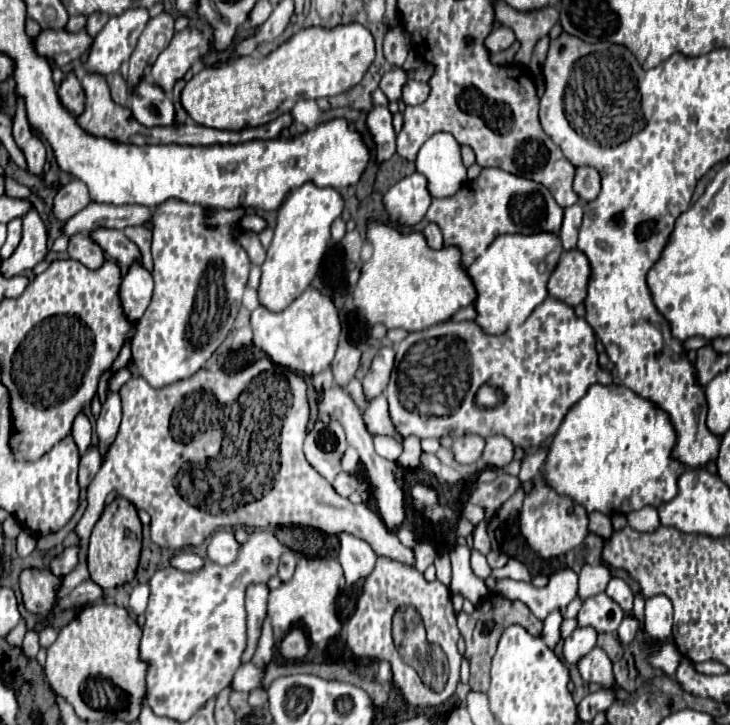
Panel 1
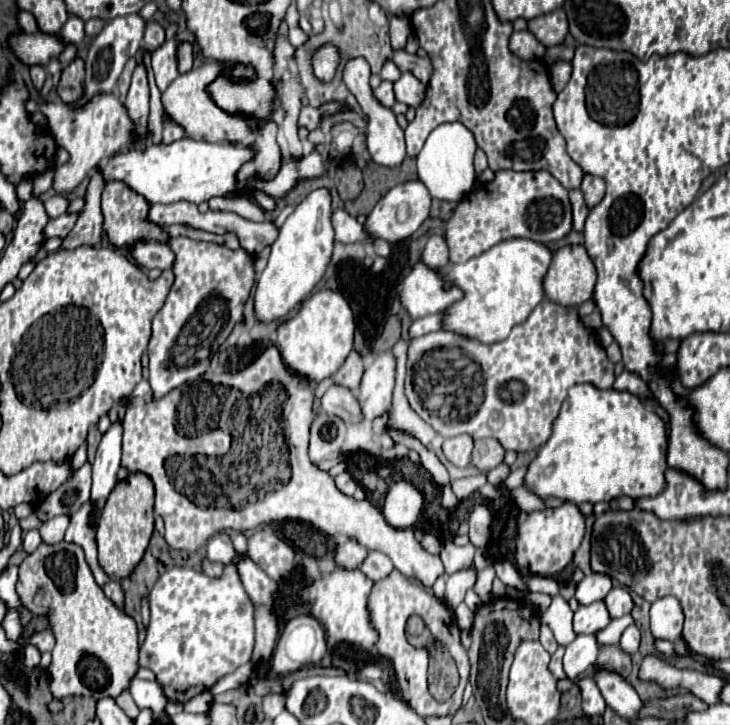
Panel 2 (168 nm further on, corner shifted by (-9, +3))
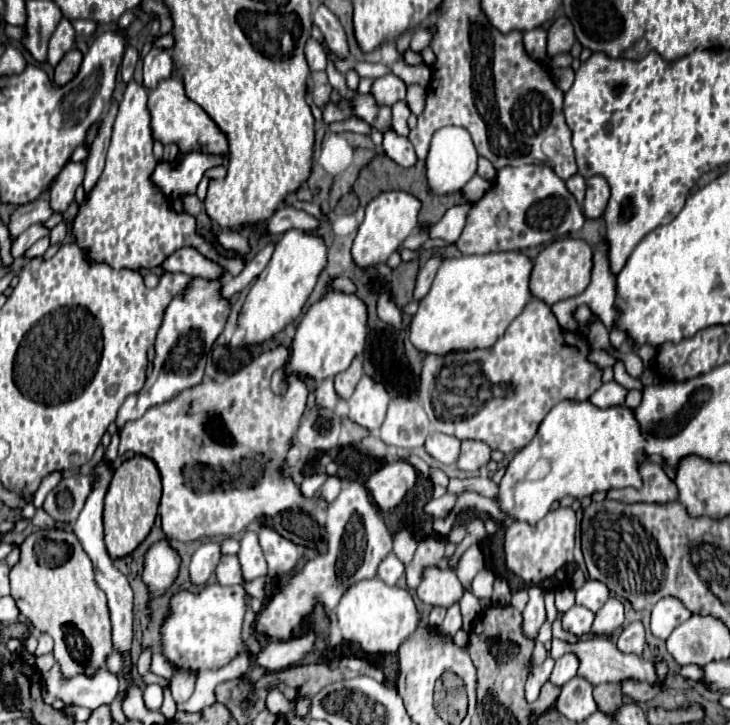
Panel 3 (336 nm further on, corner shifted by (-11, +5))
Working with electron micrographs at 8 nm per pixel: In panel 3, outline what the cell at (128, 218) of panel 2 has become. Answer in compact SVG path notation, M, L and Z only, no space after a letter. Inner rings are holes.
M136 81L128 83L124 99L120 101L104 171L86 195L84 203L78 207L70 227L76 245L86 253L90 263L106 263L112 269L132 271L160 267L174 251L182 247L196 247L212 261L224 265L230 275L238 275L244 269L244 259L224 259L218 255L210 241L196 235L196 219L188 213L174 211L172 199L160 193L160 189L150 181L158 161L152 155L152 131L146 101L146 89Z

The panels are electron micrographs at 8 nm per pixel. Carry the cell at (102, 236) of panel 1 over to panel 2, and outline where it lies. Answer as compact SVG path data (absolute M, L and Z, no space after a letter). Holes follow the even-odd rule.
M138 241L130 247L130 255L144 269L170 269L170 263L174 261L174 253L170 251L170 247L158 241Z

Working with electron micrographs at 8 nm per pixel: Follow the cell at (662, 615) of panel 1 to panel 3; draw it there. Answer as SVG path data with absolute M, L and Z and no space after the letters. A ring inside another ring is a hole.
M664 597L664 599L660 599L654 605L654 609L652 609L652 621L650 621L652 635L658 637L658 639L666 639L690 615L692 613L676 597Z

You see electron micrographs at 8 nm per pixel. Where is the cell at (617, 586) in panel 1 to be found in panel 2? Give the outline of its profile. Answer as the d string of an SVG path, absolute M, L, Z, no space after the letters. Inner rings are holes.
M616 585L616 587L606 595L604 603L606 603L606 607L608 607L608 611L610 611L612 617L622 617L622 615L630 613L632 607L634 607L634 601L632 601L628 589L626 589L626 587L620 587L620 585Z

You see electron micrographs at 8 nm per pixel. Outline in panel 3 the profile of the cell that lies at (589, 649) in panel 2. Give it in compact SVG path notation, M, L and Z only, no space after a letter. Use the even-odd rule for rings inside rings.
M568 653L568 655L564 655L564 657L560 657L556 661L554 671L552 671L548 681L552 685L556 685L556 687L562 687L564 683L568 683L576 675L576 671L578 671L578 661L576 661L576 657L572 653Z

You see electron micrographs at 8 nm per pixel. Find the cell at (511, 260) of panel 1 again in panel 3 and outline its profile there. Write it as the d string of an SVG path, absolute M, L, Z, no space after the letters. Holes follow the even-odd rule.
M520 251L444 259L428 295L420 301L418 311L412 317L412 345L424 355L492 347L528 303L530 273L532 261Z

